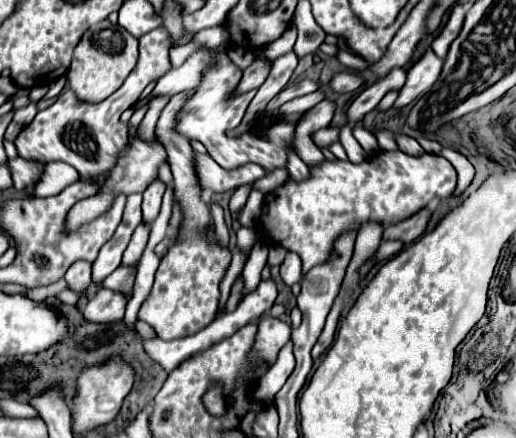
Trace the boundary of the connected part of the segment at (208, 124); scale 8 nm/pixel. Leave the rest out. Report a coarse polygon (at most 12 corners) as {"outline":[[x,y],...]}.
{"outline":[[228,56],[206,72],[178,114],[224,170],[286,168],[296,124],[242,124],[256,92],[228,100],[240,68]]}

